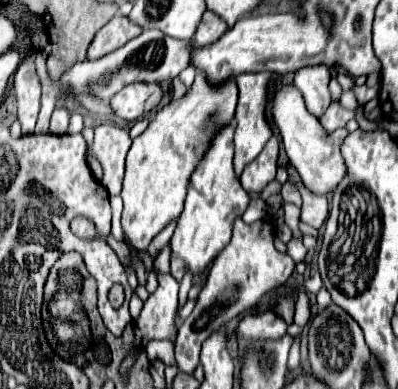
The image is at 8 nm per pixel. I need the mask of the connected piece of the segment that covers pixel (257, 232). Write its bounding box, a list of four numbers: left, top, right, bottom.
[176,220,294,370]

